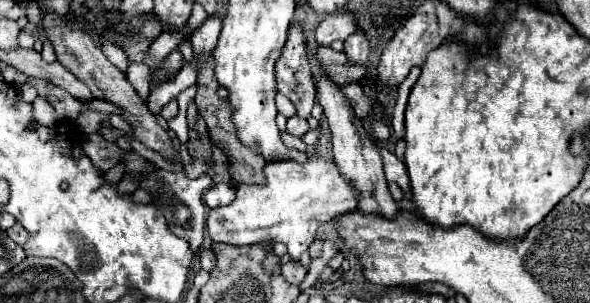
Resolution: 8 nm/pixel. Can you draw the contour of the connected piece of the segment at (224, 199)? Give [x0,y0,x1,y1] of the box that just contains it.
[204,184,236,208]

